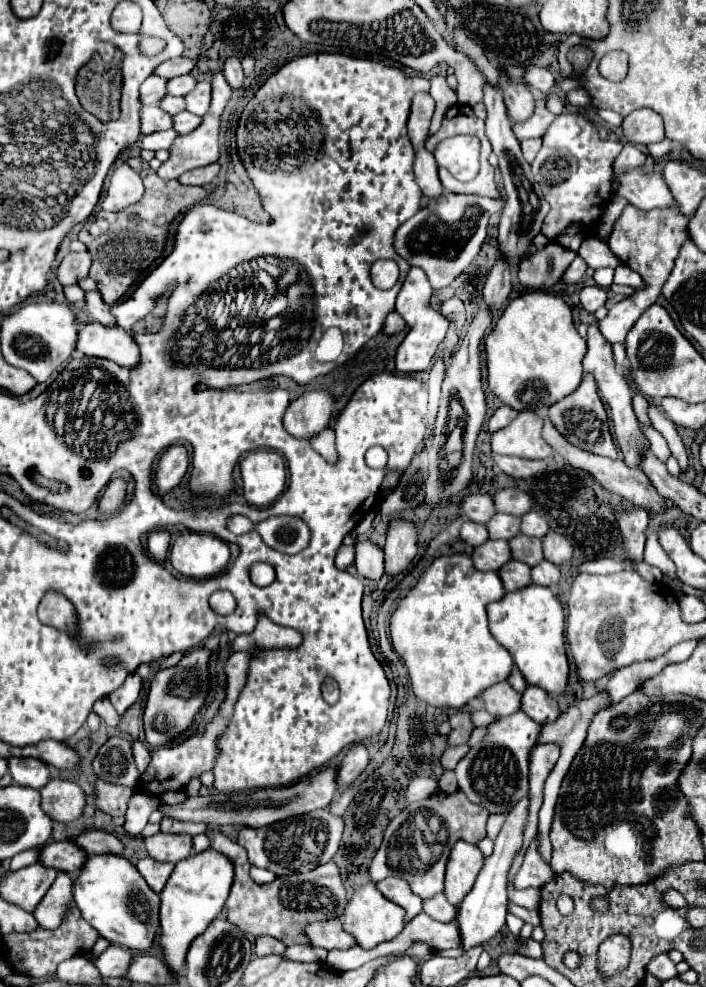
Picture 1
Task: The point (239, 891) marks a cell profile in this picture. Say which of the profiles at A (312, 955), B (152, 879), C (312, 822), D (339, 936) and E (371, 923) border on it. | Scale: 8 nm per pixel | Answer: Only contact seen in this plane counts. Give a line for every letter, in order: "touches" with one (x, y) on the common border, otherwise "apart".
A: touches (298, 943)
B: apart
C: touches (307, 871)
D: touches (316, 921)
E: touches (344, 907)

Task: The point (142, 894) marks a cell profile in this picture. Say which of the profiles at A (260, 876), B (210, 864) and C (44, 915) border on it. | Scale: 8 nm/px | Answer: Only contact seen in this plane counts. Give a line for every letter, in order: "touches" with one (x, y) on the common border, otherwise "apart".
A: apart
B: touches (159, 913)
C: touches (71, 889)

